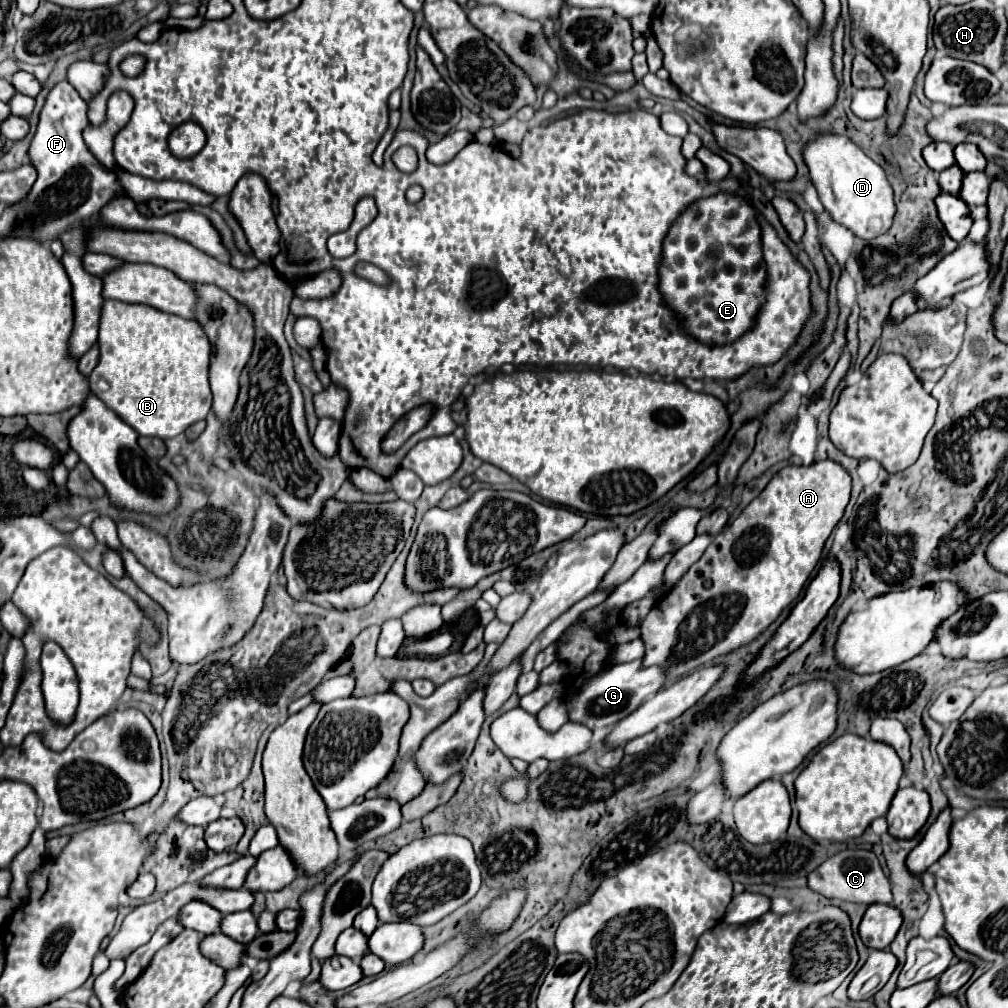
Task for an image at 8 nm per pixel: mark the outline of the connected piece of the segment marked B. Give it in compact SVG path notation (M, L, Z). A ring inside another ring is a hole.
M106 300L100 322L100 362L90 374L92 392L114 410L126 424L130 424L140 436L174 438L184 434L194 422L206 420L212 408L210 390L210 356L212 344L198 322L184 320L174 314L166 314L146 304L126 304L120 300Z

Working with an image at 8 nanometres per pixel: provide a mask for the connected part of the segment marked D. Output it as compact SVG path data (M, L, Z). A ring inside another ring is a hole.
M816 134L816 138L806 142L802 156L810 170L810 180L818 190L818 198L834 222L850 228L864 240L872 240L890 228L896 212L892 188L884 170L854 146L854 142L840 134Z

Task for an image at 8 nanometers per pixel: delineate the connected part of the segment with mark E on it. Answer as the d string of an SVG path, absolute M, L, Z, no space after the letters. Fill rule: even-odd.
M716 194L712 198L702 198L694 202L670 228L660 266L660 292L664 294L668 306L682 314L682 324L688 334L708 344L726 344L742 336L756 318L760 304L764 302L764 280L766 266L760 252L760 226L756 212L750 208L746 198Z

